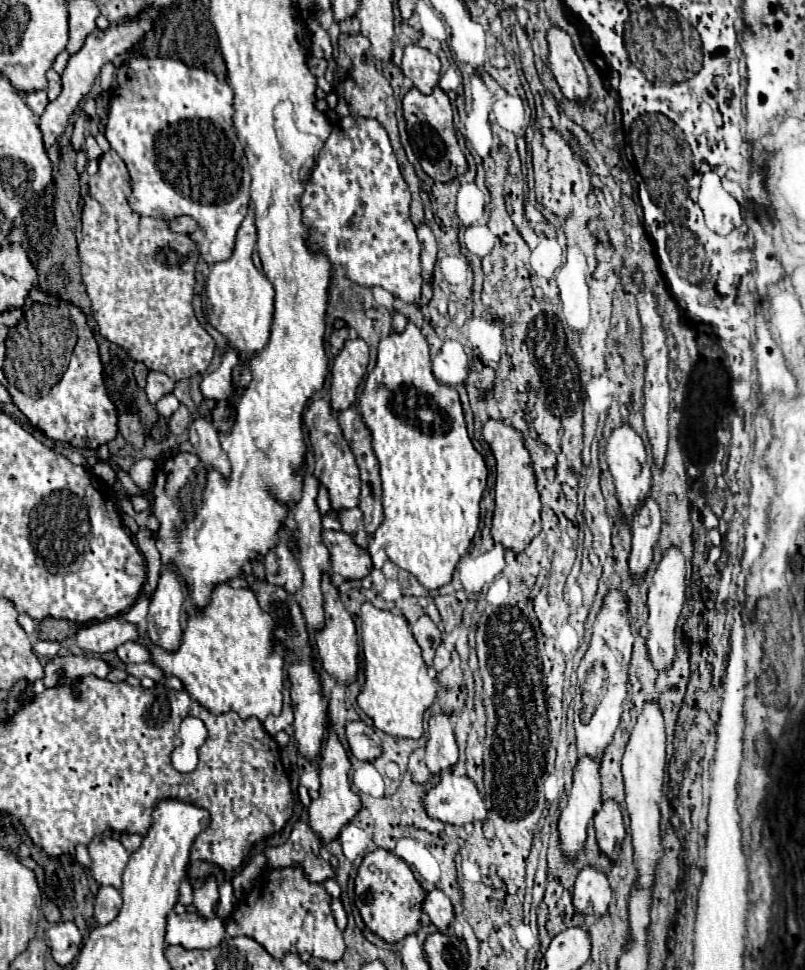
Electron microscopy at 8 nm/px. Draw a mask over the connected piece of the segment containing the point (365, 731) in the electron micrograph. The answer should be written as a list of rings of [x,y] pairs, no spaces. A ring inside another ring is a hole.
[[[361,720],[345,724],[345,736],[349,748],[357,760],[375,760],[381,754],[381,742],[373,728],[365,726]]]

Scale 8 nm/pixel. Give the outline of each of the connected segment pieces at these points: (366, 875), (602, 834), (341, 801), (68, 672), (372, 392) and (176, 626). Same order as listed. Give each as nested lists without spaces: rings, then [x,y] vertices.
[[[377,848],[363,858],[355,878],[355,906],[365,926],[381,940],[395,944],[405,936],[417,932],[423,896],[425,892],[415,880],[411,868],[395,854]]]
[[[613,800],[605,802],[597,810],[595,830],[597,830],[597,844],[601,854],[605,854],[611,862],[615,862],[619,858],[621,842],[625,838],[625,826],[623,826],[621,810]]]
[[[329,732],[327,736],[327,744],[323,748],[323,756],[321,756],[321,764],[319,764],[319,776],[321,776],[321,790],[319,790],[319,798],[311,802],[309,806],[309,826],[311,830],[319,836],[321,842],[329,844],[333,842],[341,828],[345,824],[349,824],[355,814],[361,810],[361,802],[359,802],[359,796],[351,792],[351,786],[349,786],[349,778],[347,778],[347,772],[351,768],[351,762],[347,758],[347,752],[345,748],[341,746],[341,742],[337,740],[337,736],[333,732]]]
[[[75,654],[55,656],[45,664],[45,678],[37,680],[33,684],[33,690],[35,690],[35,694],[41,694],[45,688],[55,686],[61,678],[75,680],[75,678],[81,678],[87,674],[93,674],[97,678],[105,678],[109,674],[109,670],[111,670],[111,666],[101,658],[75,656]]]
[[[409,320],[403,332],[389,332],[381,338],[377,364],[367,376],[363,396],[359,400],[359,414],[371,432],[371,446],[381,468],[383,490],[383,522],[369,540],[368,552],[383,548],[393,564],[411,572],[427,590],[437,590],[451,582],[455,564],[469,550],[469,544],[479,526],[479,502],[487,482],[487,468],[483,456],[473,448],[459,394],[453,386],[441,384],[431,372],[429,346],[421,330]]]
[[[163,568],[159,584],[151,596],[147,614],[147,634],[153,644],[165,650],[175,650],[181,642],[181,612],[183,612],[183,584],[175,570]]]

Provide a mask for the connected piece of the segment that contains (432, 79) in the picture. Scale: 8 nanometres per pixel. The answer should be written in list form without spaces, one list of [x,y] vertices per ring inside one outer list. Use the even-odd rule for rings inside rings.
[[[407,46],[405,54],[403,54],[401,70],[407,78],[411,78],[413,86],[419,92],[431,94],[431,90],[439,82],[441,62],[435,54],[431,54],[429,50],[425,50],[421,46]]]

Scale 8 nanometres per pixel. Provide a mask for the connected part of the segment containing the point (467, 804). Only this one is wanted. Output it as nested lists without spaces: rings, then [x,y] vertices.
[[[443,774],[439,784],[425,790],[423,808],[429,818],[453,826],[483,820],[487,814],[473,780],[453,774]]]

